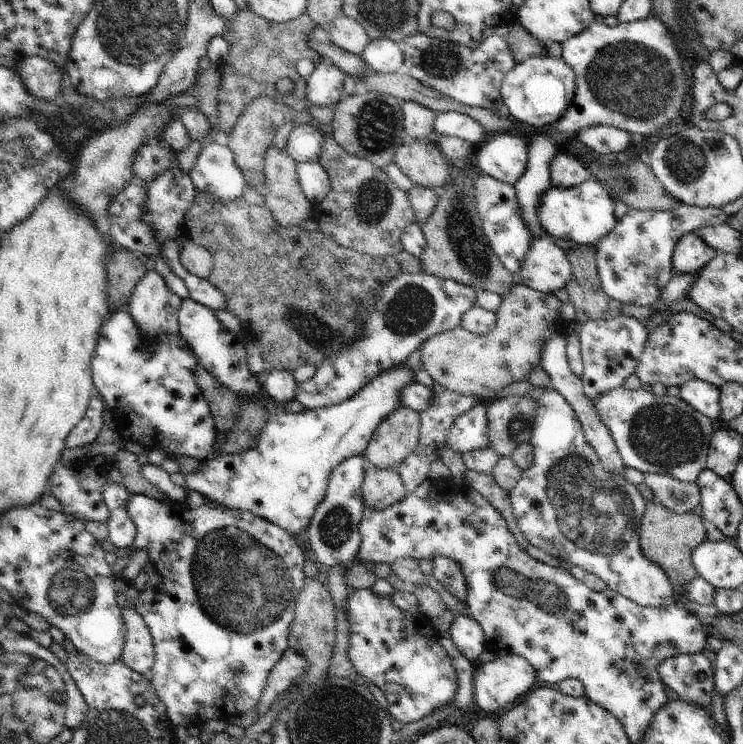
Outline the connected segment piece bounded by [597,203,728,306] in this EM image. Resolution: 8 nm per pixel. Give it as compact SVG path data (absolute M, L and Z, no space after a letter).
M684 203L670 211L636 210L630 207L612 232L597 244L597 272L602 292L623 304L657 304L662 288L673 277L673 252L678 240L685 233L702 227L724 224L727 218L721 208L704 208Z

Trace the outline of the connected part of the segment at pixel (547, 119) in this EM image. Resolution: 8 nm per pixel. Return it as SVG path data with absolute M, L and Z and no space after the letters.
M532 56L517 63L506 74L500 92L511 118L534 126L537 130L544 130L558 122L570 108L576 94L576 75L562 58Z

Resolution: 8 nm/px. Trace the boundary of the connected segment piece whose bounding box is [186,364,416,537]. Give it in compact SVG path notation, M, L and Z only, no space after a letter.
M398 364L374 378L372 382L368 382L354 398L338 406L318 410L305 409L298 414L287 411L283 414L270 414L266 426L262 428L260 440L256 442L256 448L250 448L248 454L228 453L209 458L202 464L202 470L186 475L188 489L200 492L206 498L207 504L246 510L280 526L294 537L302 534L308 528L318 504L324 500L334 468L347 458L365 454L376 428L400 406L400 390L416 382L414 372L407 364Z

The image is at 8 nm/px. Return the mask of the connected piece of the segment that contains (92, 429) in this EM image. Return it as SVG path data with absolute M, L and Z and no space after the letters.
M92 395L84 418L72 428L66 440L66 449L92 446L96 443L96 438L104 425L103 412L105 409L105 400Z

